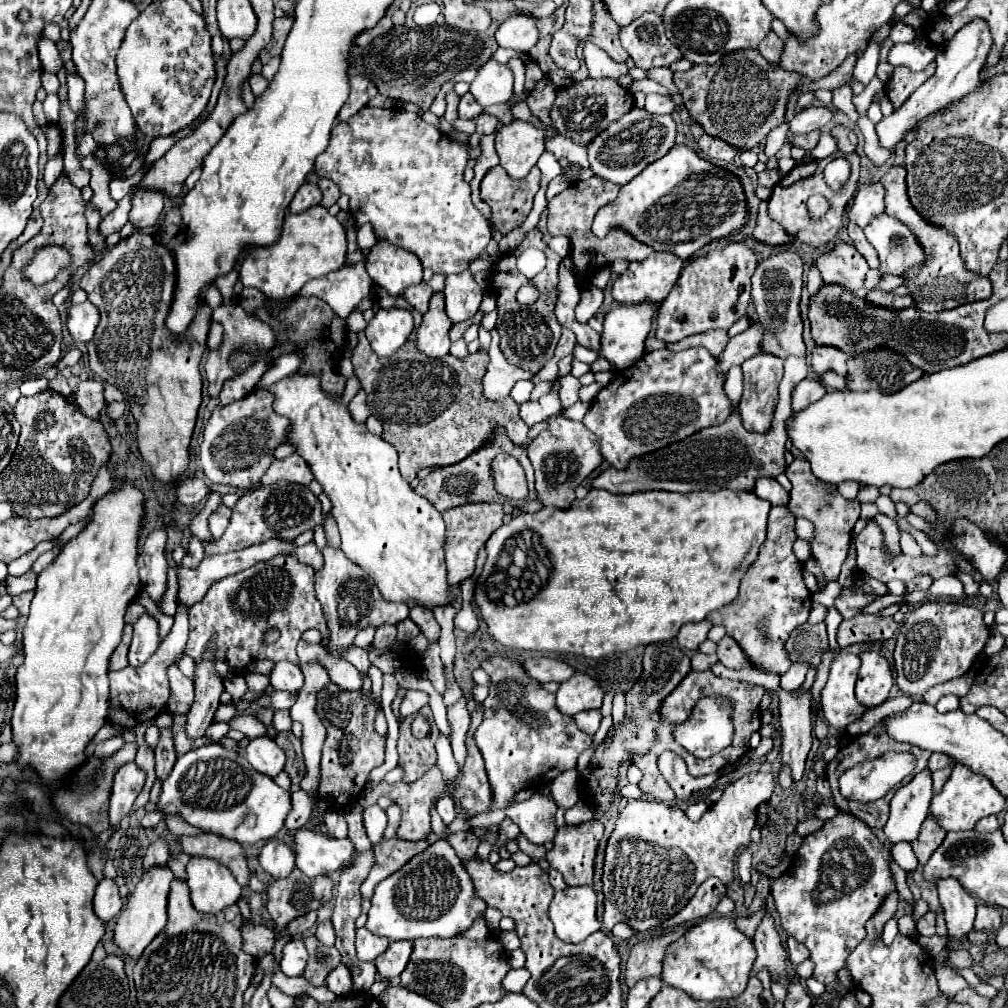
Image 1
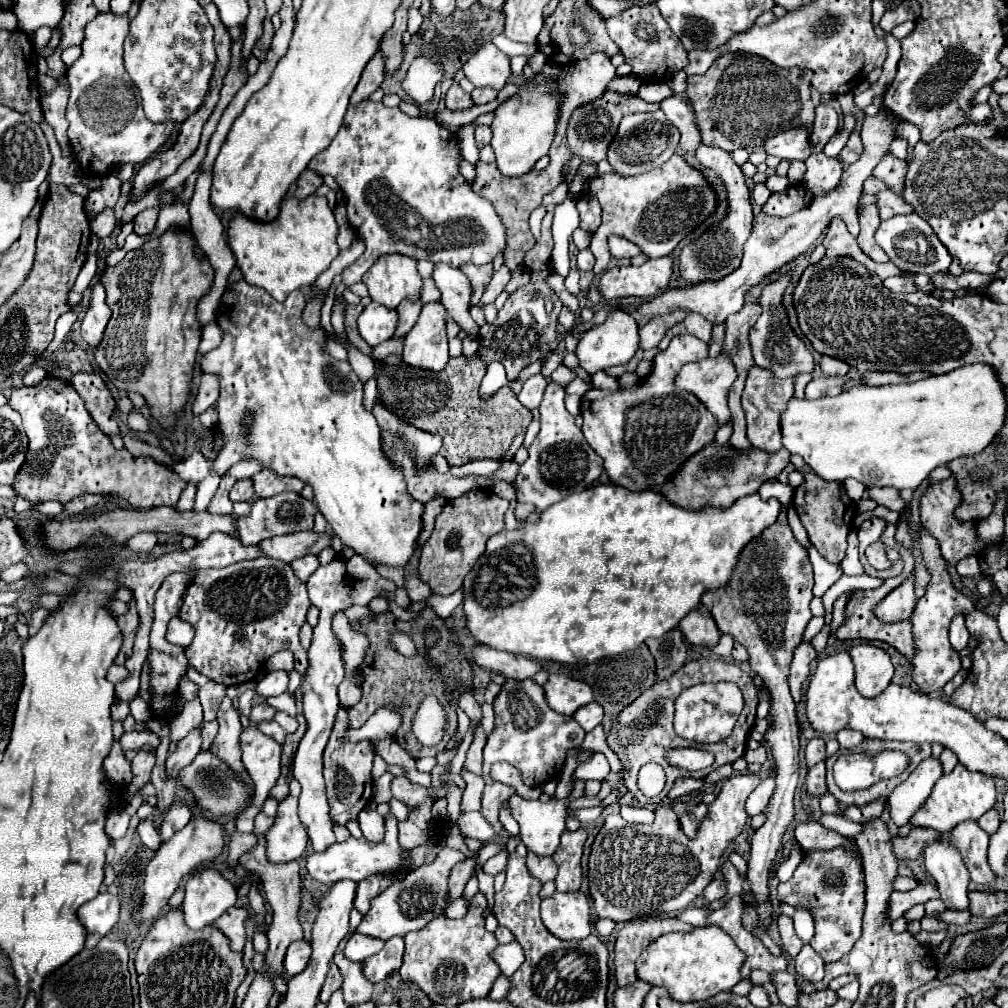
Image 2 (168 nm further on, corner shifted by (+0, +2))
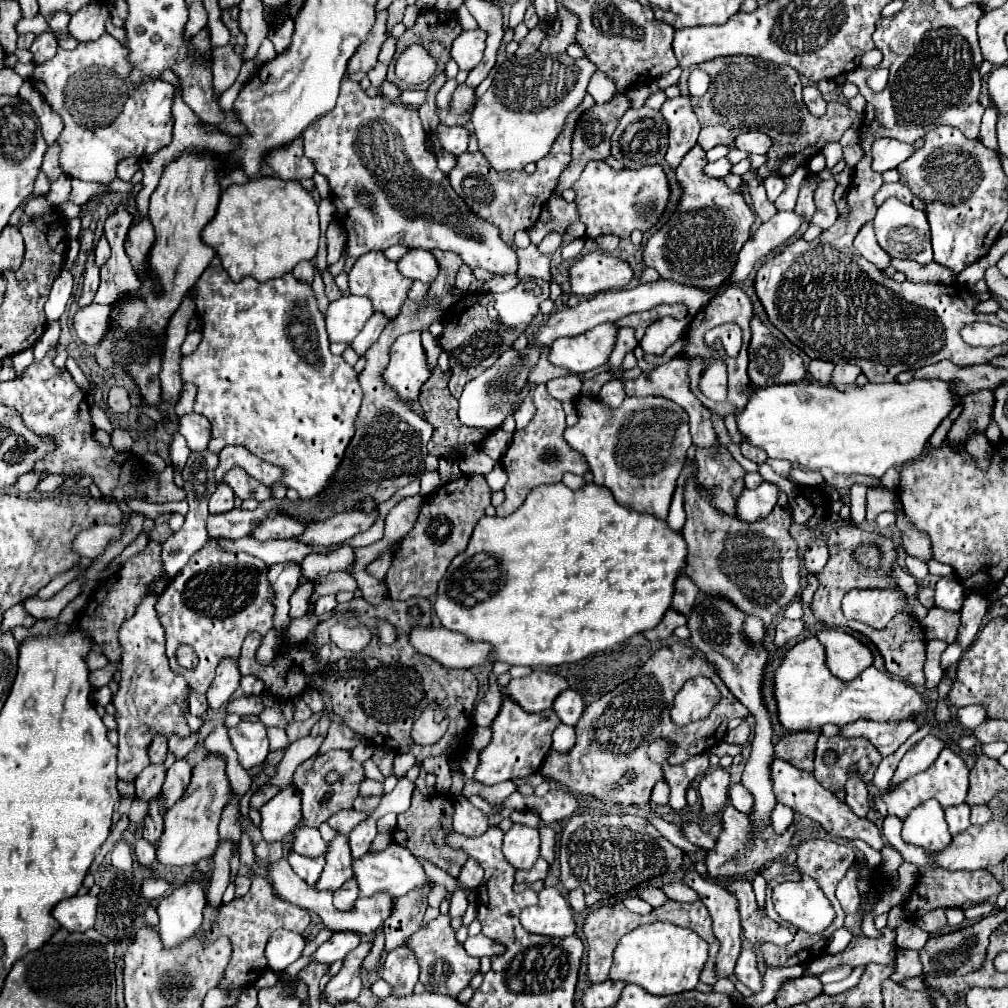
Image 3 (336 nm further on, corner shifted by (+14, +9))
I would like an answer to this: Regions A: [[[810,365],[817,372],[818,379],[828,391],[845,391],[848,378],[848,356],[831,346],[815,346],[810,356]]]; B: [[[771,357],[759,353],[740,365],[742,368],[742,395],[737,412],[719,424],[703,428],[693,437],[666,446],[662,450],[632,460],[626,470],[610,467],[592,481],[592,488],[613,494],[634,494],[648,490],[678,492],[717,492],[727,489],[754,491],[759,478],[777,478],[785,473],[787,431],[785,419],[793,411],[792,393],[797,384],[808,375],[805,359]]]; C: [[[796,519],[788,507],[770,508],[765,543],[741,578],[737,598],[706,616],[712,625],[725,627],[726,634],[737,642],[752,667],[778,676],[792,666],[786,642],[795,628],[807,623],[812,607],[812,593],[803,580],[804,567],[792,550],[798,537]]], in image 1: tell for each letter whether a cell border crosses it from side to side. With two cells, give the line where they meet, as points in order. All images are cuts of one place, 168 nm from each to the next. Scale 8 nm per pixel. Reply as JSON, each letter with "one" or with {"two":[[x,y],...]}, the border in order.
{"A":{"two":[[818,375],[830,371],[845,375]]},"B":{"two":[[784,360],[771,426],[762,433],[751,432],[742,426],[738,412]]},"C":"one"}

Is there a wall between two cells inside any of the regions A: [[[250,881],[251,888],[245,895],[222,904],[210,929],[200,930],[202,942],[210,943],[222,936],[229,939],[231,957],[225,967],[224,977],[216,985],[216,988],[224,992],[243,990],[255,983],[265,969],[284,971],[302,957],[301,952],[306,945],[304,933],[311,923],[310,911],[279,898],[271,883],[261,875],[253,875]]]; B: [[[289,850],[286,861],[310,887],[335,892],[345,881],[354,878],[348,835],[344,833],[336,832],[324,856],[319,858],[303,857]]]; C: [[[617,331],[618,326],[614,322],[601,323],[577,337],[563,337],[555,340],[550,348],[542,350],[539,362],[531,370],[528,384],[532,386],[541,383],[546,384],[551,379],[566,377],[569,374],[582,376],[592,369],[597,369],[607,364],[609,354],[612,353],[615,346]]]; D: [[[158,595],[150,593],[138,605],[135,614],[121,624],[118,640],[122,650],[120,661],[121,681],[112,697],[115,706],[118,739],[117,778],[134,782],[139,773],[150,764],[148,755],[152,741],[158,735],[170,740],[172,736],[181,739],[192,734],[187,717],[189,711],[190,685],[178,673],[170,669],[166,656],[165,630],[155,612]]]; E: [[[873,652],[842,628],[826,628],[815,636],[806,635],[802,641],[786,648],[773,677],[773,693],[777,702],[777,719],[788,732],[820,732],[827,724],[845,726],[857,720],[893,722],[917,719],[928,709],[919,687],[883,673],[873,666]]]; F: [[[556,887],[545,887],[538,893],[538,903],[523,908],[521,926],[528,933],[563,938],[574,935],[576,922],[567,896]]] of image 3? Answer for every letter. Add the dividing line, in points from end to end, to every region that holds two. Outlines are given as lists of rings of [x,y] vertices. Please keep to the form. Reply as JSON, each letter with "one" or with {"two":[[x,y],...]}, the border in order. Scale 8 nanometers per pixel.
{"A":{"two":[[303,934],[295,930],[277,928],[268,937],[265,944],[264,955],[268,967]]},"B":{"two":[[324,856],[324,865],[316,882],[316,887]]},"C":{"two":[[550,348],[546,358],[556,366],[565,368],[570,373]]},"D":"one","E":{"two":[[816,635],[824,649],[824,664],[841,680],[848,681],[868,666],[872,666]]},"F":"one"}

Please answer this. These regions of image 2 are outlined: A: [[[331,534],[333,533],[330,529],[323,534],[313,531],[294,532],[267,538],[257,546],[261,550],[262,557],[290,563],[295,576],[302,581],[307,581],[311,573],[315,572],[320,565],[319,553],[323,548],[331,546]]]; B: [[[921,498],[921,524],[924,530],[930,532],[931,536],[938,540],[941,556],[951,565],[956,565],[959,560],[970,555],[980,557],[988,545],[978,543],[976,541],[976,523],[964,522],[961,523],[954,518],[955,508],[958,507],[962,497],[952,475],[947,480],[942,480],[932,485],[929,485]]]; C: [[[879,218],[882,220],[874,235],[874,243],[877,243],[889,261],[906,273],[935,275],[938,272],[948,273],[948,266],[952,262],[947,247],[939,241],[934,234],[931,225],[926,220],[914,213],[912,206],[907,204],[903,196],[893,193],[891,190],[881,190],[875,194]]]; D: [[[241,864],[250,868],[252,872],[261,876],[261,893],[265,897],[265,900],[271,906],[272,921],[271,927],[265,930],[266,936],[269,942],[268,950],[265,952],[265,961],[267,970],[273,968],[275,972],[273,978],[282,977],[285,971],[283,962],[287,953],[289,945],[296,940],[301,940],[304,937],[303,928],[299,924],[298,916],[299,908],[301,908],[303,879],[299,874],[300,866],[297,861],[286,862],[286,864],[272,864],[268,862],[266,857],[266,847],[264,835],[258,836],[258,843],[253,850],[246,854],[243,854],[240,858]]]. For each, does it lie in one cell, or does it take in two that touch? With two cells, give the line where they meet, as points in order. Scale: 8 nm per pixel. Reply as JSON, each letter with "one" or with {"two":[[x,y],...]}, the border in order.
{"A":{"two":[[317,555],[302,555],[290,563]]},"B":"one","C":{"two":[[913,213],[896,214],[882,220]]},"D":"one"}

